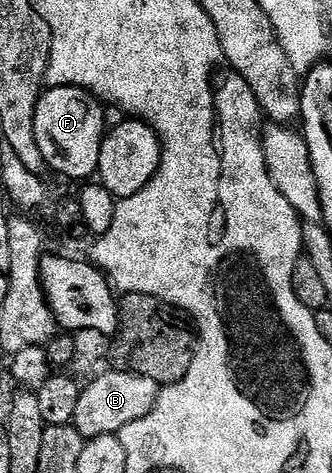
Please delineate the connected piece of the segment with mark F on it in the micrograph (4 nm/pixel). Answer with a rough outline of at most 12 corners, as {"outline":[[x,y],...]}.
{"outline":[[74,85],[36,103],[47,166],[85,182],[108,132],[103,102]]}

